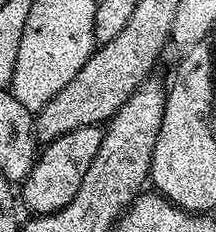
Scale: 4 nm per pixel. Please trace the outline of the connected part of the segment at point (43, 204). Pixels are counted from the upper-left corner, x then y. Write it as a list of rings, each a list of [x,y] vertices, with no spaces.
[[[85,126],[46,145],[38,153],[29,174],[21,181],[22,207],[24,204],[35,216],[51,216],[54,212],[69,206],[77,190],[81,190],[81,182],[85,182],[85,170],[89,170],[89,162],[93,162],[93,158],[97,155],[97,146],[101,146],[102,137],[102,127]]]

